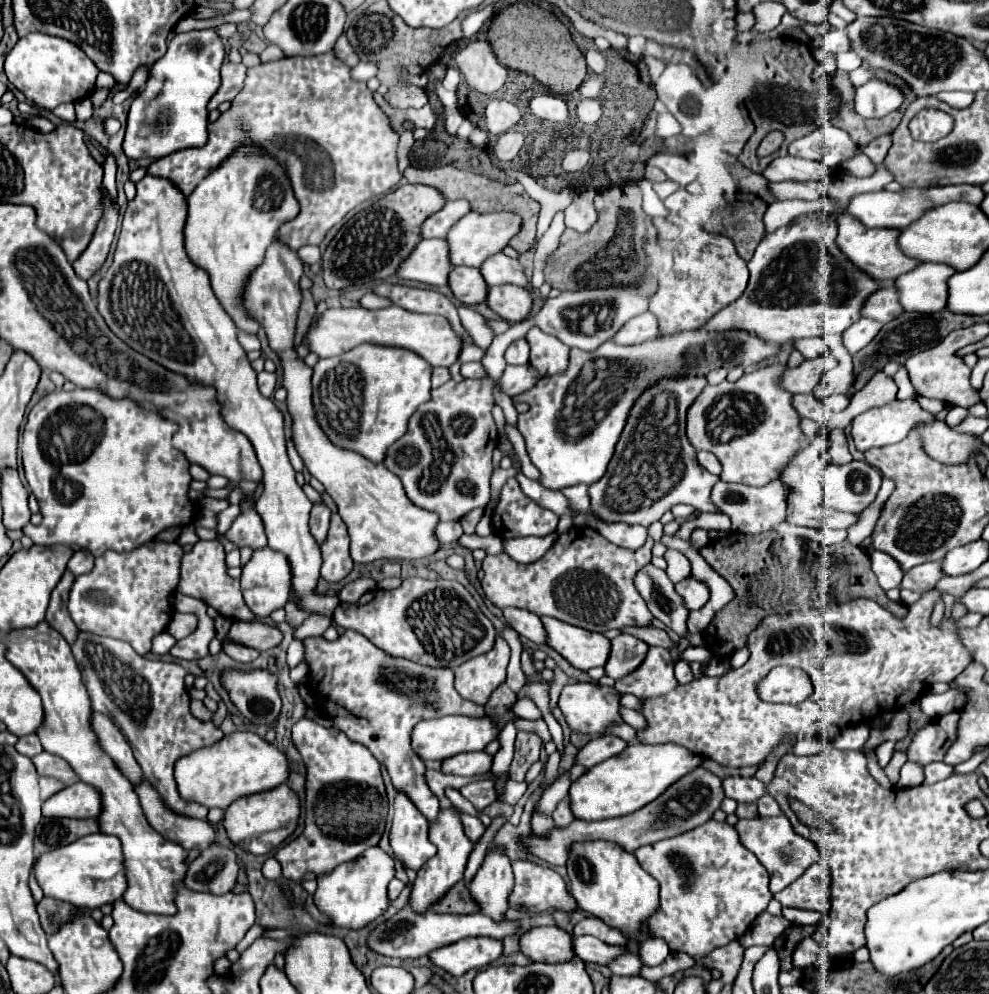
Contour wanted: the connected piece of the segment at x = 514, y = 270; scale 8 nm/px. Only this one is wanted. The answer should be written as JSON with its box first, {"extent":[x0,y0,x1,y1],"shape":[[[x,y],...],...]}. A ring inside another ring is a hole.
{"extent":[481,254,529,286],"shape":[[[495,254],[489,260],[485,260],[485,264],[481,266],[481,274],[485,276],[485,282],[489,286],[505,286],[505,284],[527,286],[529,284],[523,264],[505,254]]]}

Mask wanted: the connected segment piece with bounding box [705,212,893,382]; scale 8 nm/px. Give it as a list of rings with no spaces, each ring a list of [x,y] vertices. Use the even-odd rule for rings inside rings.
[[[839,212],[831,214],[831,216],[823,216],[819,218],[819,214],[803,214],[799,218],[795,218],[791,224],[777,228],[775,232],[767,234],[757,250],[755,256],[749,262],[749,286],[743,292],[743,296],[739,300],[735,300],[733,304],[729,304],[727,308],[723,308],[721,312],[717,312],[707,324],[705,330],[731,330],[731,328],[739,328],[739,330],[747,330],[757,334],[763,340],[769,342],[791,342],[797,338],[809,338],[809,336],[821,336],[825,338],[825,342],[831,348],[831,354],[837,358],[839,366],[837,370],[843,370],[847,374],[847,380],[853,382],[853,364],[851,364],[851,356],[847,354],[845,346],[841,344],[841,336],[845,332],[845,328],[849,328],[849,324],[861,320],[861,308],[865,304],[865,300],[879,288],[885,286],[893,286],[893,280],[873,280],[867,272],[861,272],[859,268],[855,268],[853,262],[849,262],[843,252],[837,248],[837,216]],[[823,248],[829,256],[829,274],[823,280]]]

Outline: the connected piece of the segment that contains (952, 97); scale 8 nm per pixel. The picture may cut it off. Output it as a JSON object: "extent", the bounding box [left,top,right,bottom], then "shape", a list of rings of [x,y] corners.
{"extent":[937,92,973,108],"shape":[[[939,92],[937,98],[947,102],[953,108],[965,108],[973,102],[973,94],[967,94],[967,92],[943,92],[943,94]]]}

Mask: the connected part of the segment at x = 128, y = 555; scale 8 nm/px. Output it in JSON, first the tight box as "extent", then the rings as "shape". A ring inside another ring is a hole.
{"extent":[69,542,183,656],"shape":[[[149,542],[143,544],[141,548],[135,548],[133,552],[105,552],[103,556],[95,558],[95,568],[89,574],[77,576],[71,588],[69,614],[73,622],[77,624],[79,630],[125,640],[133,646],[137,654],[143,656],[149,654],[153,638],[167,628],[175,612],[171,606],[171,596],[177,590],[181,556],[183,556],[183,548],[177,542]]]}

